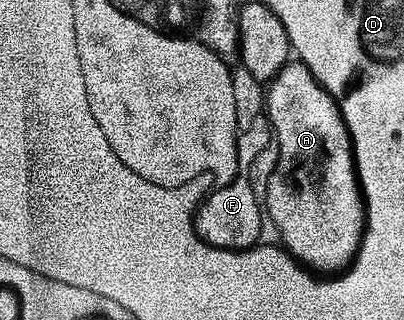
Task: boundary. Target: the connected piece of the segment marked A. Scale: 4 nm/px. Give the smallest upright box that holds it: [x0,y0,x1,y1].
[264,61,365,273]

